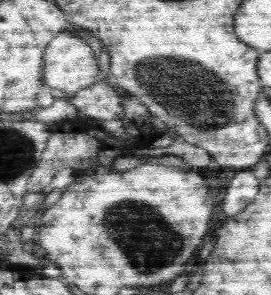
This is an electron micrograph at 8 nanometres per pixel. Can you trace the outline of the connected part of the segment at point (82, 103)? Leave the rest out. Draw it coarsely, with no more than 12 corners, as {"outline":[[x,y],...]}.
{"outline":[[111,83],[88,85],[69,100],[90,117],[123,117],[121,92]]}

